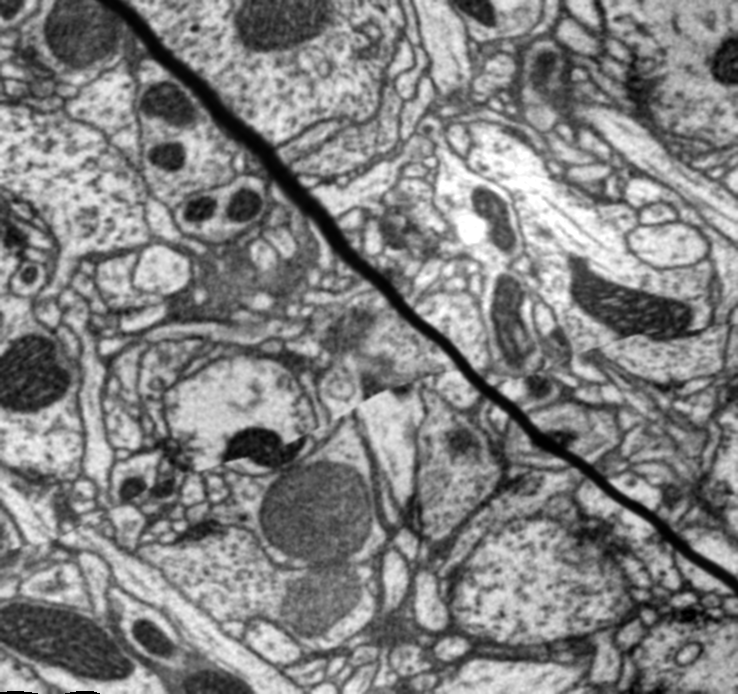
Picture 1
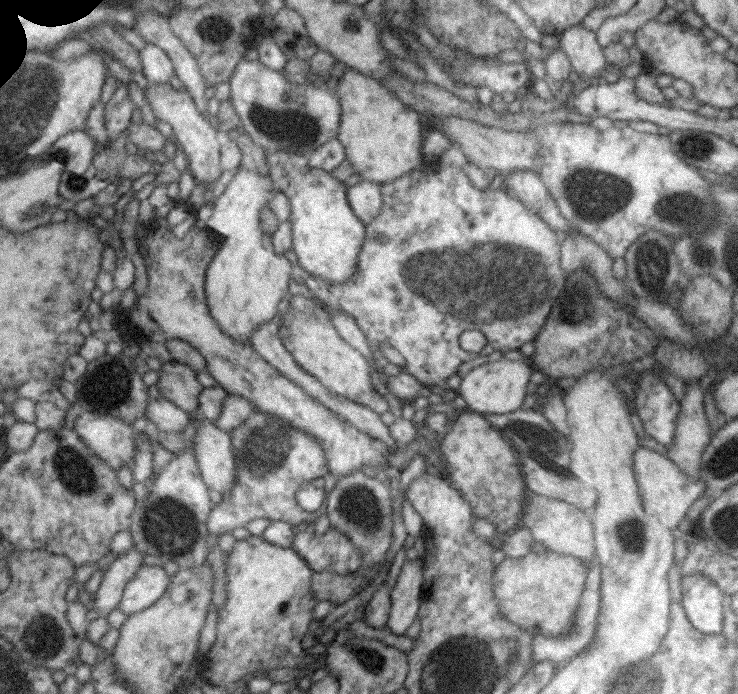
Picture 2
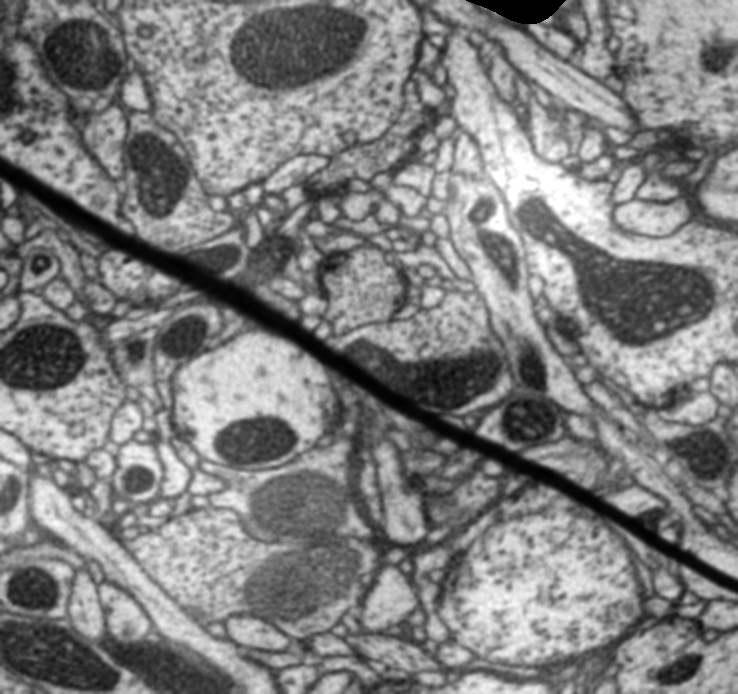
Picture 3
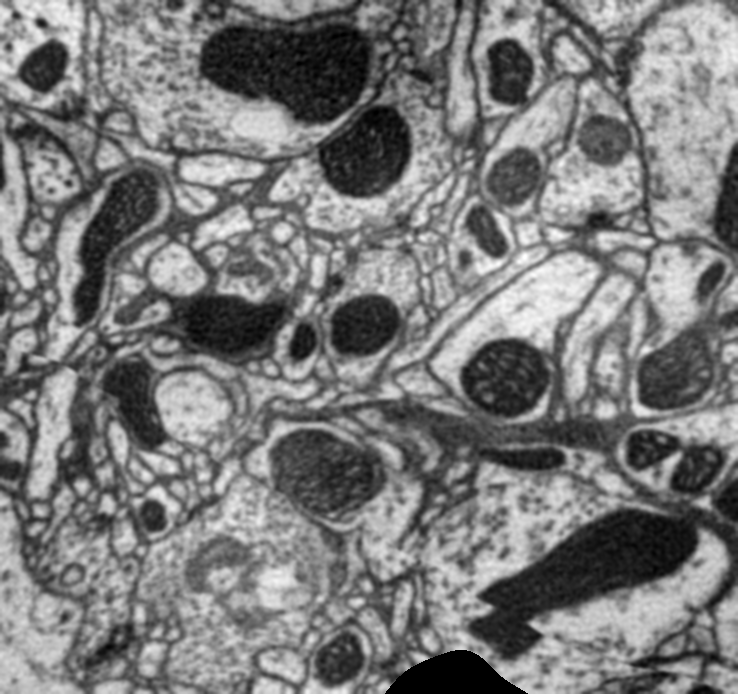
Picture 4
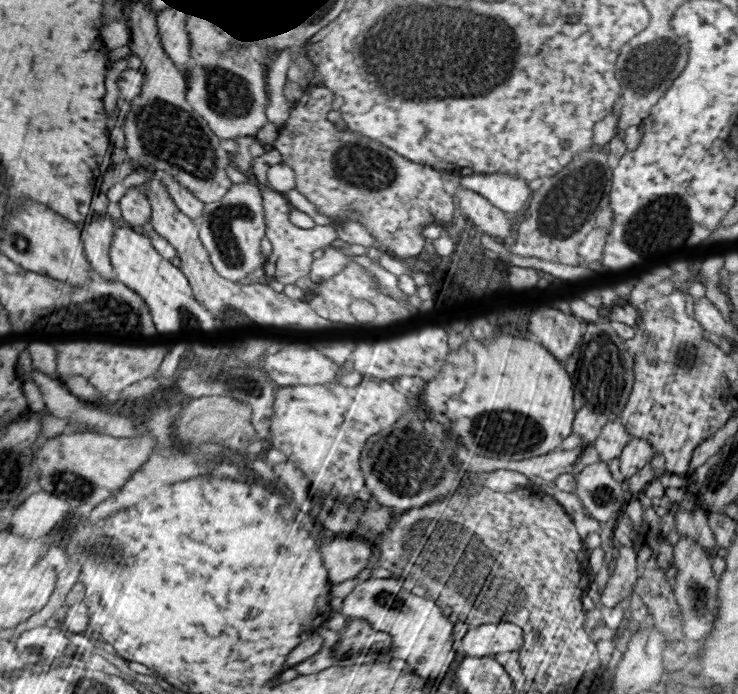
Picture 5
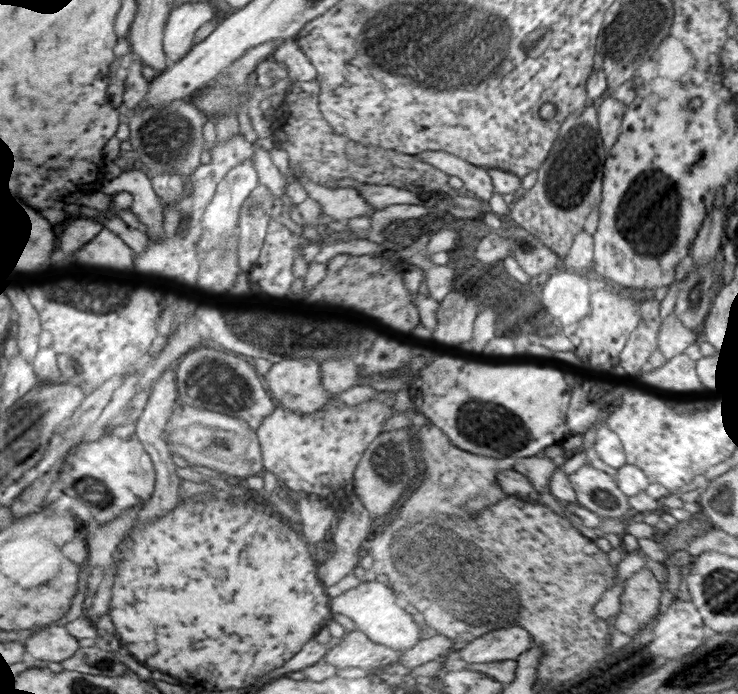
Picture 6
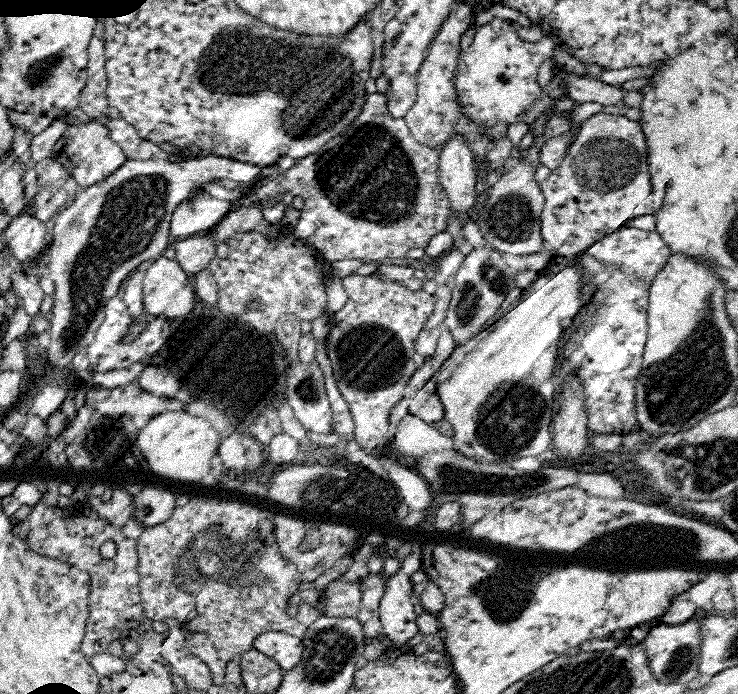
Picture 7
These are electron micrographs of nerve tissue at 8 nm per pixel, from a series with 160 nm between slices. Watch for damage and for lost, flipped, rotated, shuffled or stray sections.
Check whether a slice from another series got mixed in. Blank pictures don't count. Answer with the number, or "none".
2

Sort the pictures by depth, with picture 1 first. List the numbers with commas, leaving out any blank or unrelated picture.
1, 3, 6, 5, 4, 7

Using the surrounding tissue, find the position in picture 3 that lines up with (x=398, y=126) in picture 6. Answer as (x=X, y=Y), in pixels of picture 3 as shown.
(x=338, y=131)

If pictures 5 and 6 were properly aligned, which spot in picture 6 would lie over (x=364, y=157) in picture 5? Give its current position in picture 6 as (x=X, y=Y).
(x=366, y=150)

